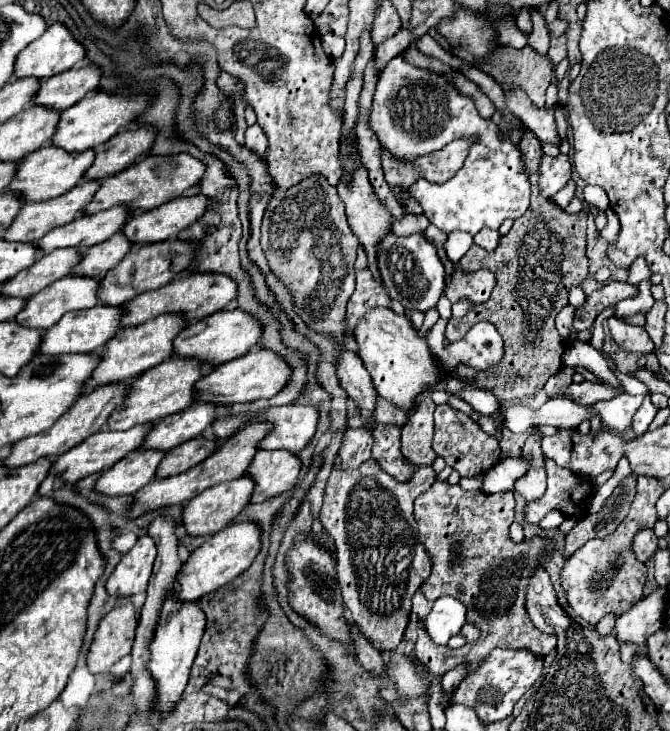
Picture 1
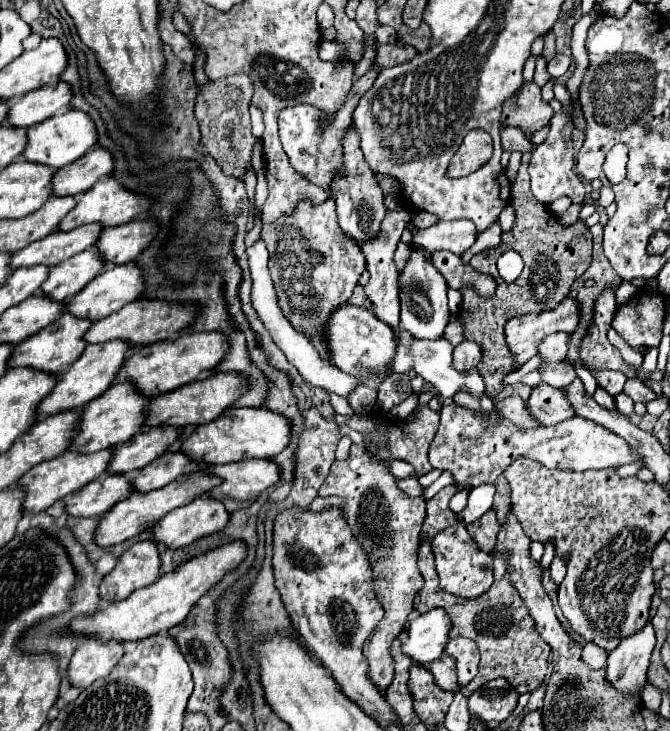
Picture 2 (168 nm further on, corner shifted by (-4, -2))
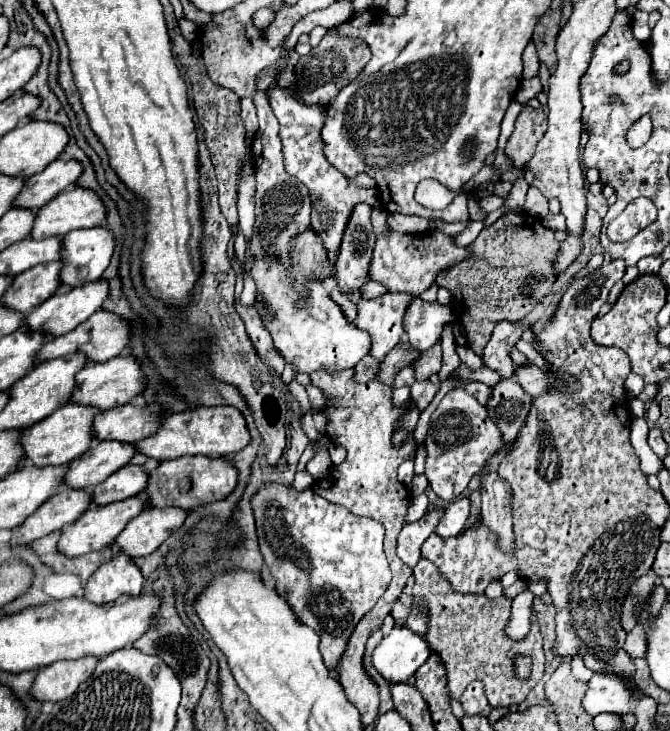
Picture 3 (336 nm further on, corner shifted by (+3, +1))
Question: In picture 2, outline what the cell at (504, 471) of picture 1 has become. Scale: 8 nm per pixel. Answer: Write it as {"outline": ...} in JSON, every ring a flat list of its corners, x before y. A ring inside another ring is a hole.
{"outline":[[480,485,472,489,468,495,468,505,464,507,462,513,458,513,458,521,468,525,480,519,492,507,492,495,494,495,494,485]]}

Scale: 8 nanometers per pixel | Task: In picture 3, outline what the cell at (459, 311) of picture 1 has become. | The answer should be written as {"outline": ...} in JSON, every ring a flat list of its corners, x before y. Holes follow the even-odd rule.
{"outline":[[419,296,411,300,405,312,405,334,413,348,427,350,431,348,441,334,441,328,451,320,451,308,441,306,439,302,425,302]]}

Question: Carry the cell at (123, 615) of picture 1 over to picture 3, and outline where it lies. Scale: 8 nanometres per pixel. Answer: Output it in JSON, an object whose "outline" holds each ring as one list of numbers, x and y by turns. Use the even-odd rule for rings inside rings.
{"outline":[[85,656,73,662,53,662,53,666,47,666,41,670,35,678,35,684,31,688,31,694,37,700,51,700,59,702,63,698,69,698,89,674,93,674,99,658]]}

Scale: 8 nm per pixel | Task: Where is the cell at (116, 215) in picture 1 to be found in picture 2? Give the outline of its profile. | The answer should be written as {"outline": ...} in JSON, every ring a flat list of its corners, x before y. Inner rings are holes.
{"outline":[[80,225,72,231,54,231,48,237,20,249,12,255,12,269,32,267,32,265,56,265,62,263,86,249,96,245,96,233,100,233,102,225]]}

